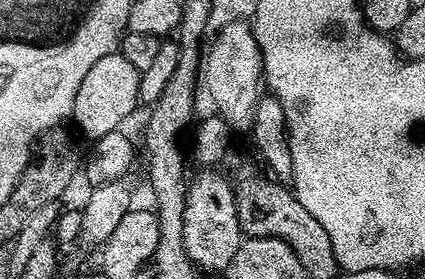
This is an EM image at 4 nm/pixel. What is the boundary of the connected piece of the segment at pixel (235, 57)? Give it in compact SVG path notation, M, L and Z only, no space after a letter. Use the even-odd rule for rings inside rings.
M239 20L218 28L214 35L216 37L211 47L209 45L206 48L201 74L196 83L195 116L199 119L217 116L226 120L234 132L250 132L257 101L263 96L264 82L263 54L257 45L255 32L250 22Z

